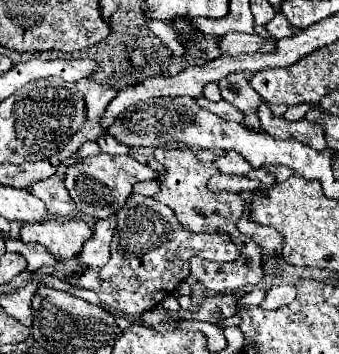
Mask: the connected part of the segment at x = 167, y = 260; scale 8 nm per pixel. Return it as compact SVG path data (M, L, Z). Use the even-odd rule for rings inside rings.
M131 195L127 199L125 207L117 213L117 229L115 229L115 235L111 241L109 263L103 269L85 269L81 275L71 277L69 283L95 291L99 295L101 303L107 305L109 309L115 309L125 315L141 315L141 313L153 309L155 305L159 305L163 301L163 297L171 295L179 287L179 283L183 283L189 277L189 267L185 267L185 265L187 265L189 257L193 257L193 255L199 255L199 257L211 259L211 261L235 261L239 257L239 249L229 239L229 235L185 231L167 205L159 203L153 197Z

